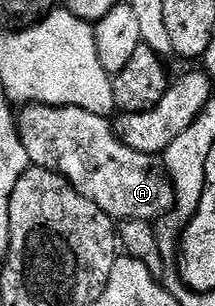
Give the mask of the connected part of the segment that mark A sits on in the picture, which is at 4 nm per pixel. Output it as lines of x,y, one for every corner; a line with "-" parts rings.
27,105
17,114
16,120
18,137
30,156
30,164
51,169
68,179
82,195
92,199
102,211
113,217
115,222
144,220
154,223
174,208
174,187
167,177
163,158
125,145
118,138
115,126
107,118
92,115
92,111
84,111
80,107

